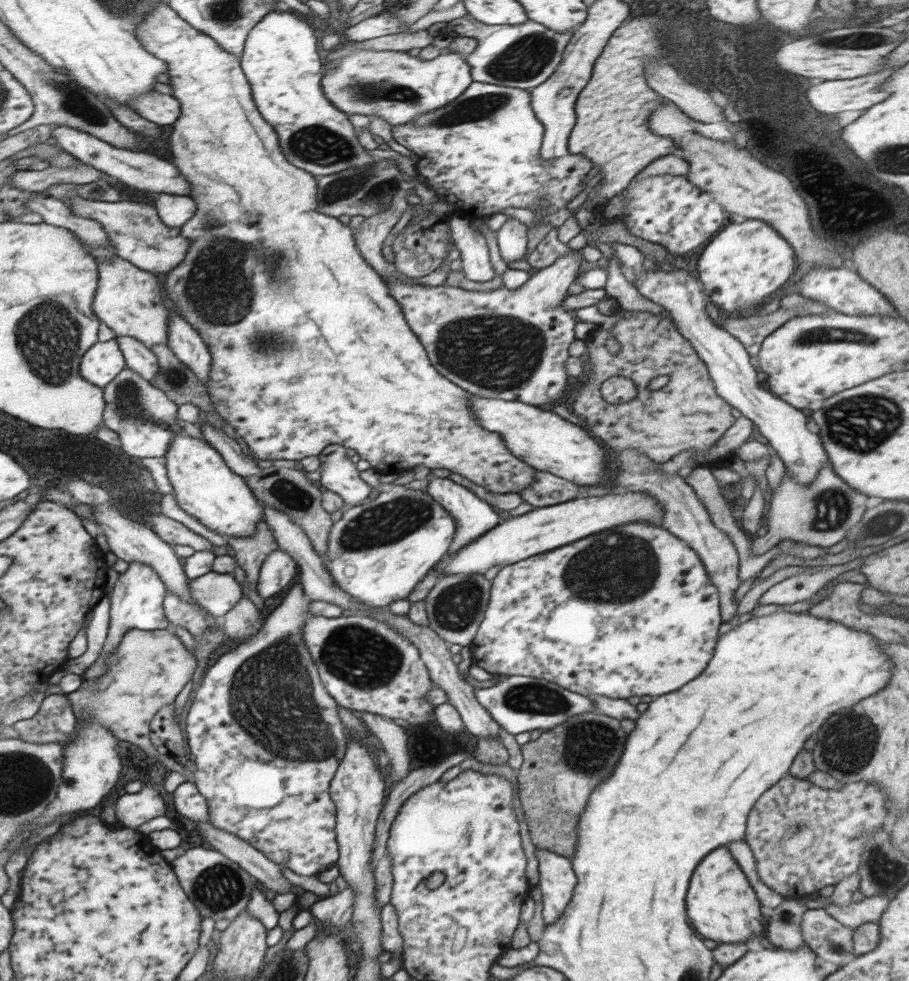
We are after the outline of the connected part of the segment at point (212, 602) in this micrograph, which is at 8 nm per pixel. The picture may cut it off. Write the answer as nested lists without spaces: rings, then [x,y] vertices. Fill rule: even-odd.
[[[210,571],[195,579],[189,579],[189,589],[191,592],[191,600],[204,608],[210,616],[222,619],[229,610],[245,595],[242,593],[242,586],[232,573],[219,573]]]

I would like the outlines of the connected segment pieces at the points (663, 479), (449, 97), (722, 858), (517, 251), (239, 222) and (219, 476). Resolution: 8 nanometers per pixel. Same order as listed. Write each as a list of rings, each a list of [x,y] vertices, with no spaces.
[[[623,450],[619,460],[622,464],[620,471],[607,486],[630,492],[645,492],[657,500],[663,510],[660,525],[698,553],[711,583],[718,589],[721,619],[723,622],[731,621],[733,625],[737,625],[740,618],[737,617],[738,602],[734,600],[734,592],[740,586],[739,554],[731,538],[714,526],[707,508],[697,497],[695,490],[679,475],[664,475],[658,462],[637,450]]]
[[[355,41],[333,49],[323,64],[321,87],[324,96],[338,109],[347,115],[362,114],[364,116],[378,116],[391,125],[406,124],[409,120],[419,117],[428,111],[436,110],[445,104],[456,100],[471,84],[470,65],[464,55],[457,51],[439,54],[432,60],[422,60],[411,56],[406,51],[382,50],[374,51],[360,49]]]
[[[727,846],[716,848],[694,869],[686,894],[687,915],[694,930],[717,943],[744,943],[752,934],[759,936],[764,928],[762,906],[755,891],[735,862]]]
[[[508,216],[497,232],[498,246],[506,263],[524,259],[526,250],[528,250],[526,247],[528,244],[527,231],[526,224]]]
[[[168,3],[158,4],[158,6],[152,9],[152,12],[149,12],[149,15],[137,26],[136,37],[140,41],[140,44],[142,44],[150,54],[157,56],[160,60],[166,61],[166,64],[168,65],[167,73],[168,80],[170,80],[169,85],[172,86],[172,96],[178,100],[181,106],[181,115],[176,119],[176,122],[172,124],[172,133],[170,134],[170,138],[168,138],[170,154],[175,158],[170,160],[170,162],[176,166],[180,171],[180,174],[183,174],[184,178],[189,182],[189,185],[191,186],[189,196],[195,200],[197,206],[196,212],[192,215],[192,218],[179,227],[181,235],[189,240],[190,248],[188,248],[184,260],[167,273],[167,278],[163,285],[164,294],[173,300],[175,309],[196,329],[196,332],[198,332],[198,335],[202,337],[202,341],[206,344],[212,360],[210,382],[208,382],[206,386],[211,402],[214,405],[213,408],[215,409],[216,414],[224,421],[228,421],[232,425],[232,428],[236,430],[237,434],[245,440],[248,450],[250,450],[250,454],[252,454],[254,458],[259,458],[260,460],[300,461],[302,458],[306,458],[306,456],[318,456],[320,452],[324,451],[325,448],[329,447],[331,444],[339,444],[346,448],[352,448],[352,450],[360,450],[360,454],[362,454],[361,459],[369,462],[372,465],[372,469],[381,473],[393,471],[402,474],[403,471],[413,470],[418,466],[427,467],[431,470],[446,469],[454,474],[464,476],[466,480],[472,480],[474,484],[478,484],[478,486],[482,486],[482,488],[486,488],[486,490],[500,494],[520,492],[522,488],[530,486],[530,484],[534,482],[534,472],[538,471],[514,456],[509,449],[506,448],[500,434],[487,431],[485,428],[478,426],[476,419],[472,417],[472,411],[470,411],[470,400],[472,400],[470,392],[453,384],[450,380],[447,380],[444,376],[438,374],[434,369],[434,366],[428,359],[426,350],[422,347],[422,344],[418,341],[418,337],[414,335],[410,325],[407,323],[398,301],[390,294],[389,288],[383,281],[383,278],[366,262],[366,260],[364,260],[364,257],[357,249],[352,228],[349,225],[344,225],[342,222],[338,221],[336,217],[331,217],[317,211],[317,206],[319,204],[316,202],[316,190],[318,190],[318,188],[316,187],[317,182],[314,179],[315,176],[307,173],[306,170],[302,170],[301,168],[290,164],[290,161],[282,154],[281,148],[278,146],[278,136],[276,135],[274,127],[263,119],[263,116],[259,113],[259,110],[255,105],[254,99],[252,98],[251,86],[242,70],[239,56],[224,50],[214,39],[211,39],[210,36],[191,27],[183,18],[180,18],[180,15],[170,7]]]
[[[186,432],[176,433],[165,457],[168,479],[182,510],[223,537],[255,535],[257,522],[263,518],[263,505],[245,480],[228,468],[222,455],[214,447]]]

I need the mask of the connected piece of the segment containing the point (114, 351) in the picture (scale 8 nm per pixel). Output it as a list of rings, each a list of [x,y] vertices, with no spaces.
[[[115,337],[99,341],[82,355],[80,377],[96,387],[104,388],[125,369],[125,359]]]

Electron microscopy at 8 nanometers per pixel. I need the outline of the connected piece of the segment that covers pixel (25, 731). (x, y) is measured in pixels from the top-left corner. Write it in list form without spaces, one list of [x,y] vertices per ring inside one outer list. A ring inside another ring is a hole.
[[[66,693],[52,694],[45,697],[41,706],[32,718],[16,721],[13,724],[14,730],[18,732],[18,738],[26,742],[34,742],[36,744],[59,743],[64,744],[70,742],[75,737],[77,730],[77,720],[69,698]]]

